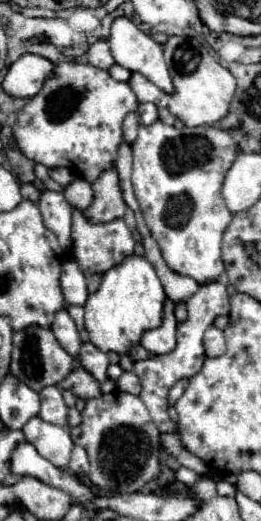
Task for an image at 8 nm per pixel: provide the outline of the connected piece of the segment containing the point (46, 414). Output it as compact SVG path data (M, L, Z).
M45 387L41 393L41 411L39 417L47 423L67 427L67 405L63 401L63 395L57 387Z

